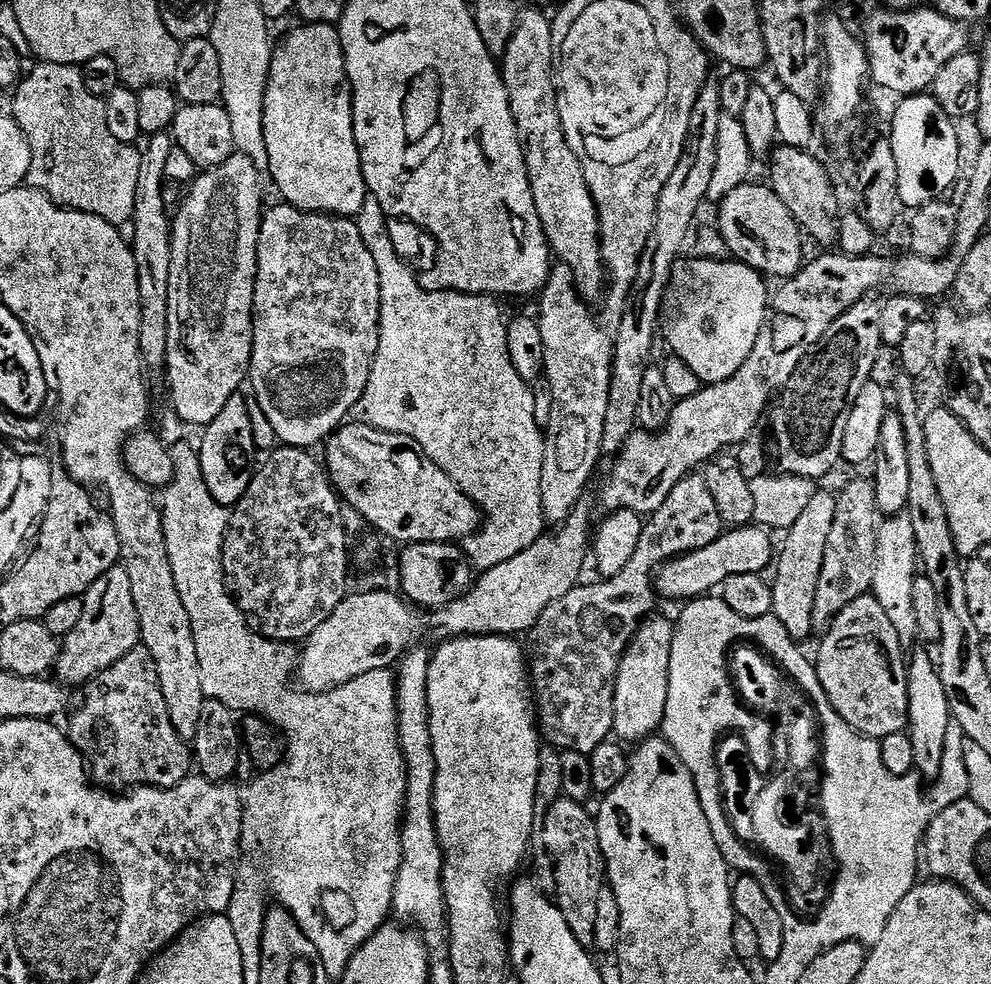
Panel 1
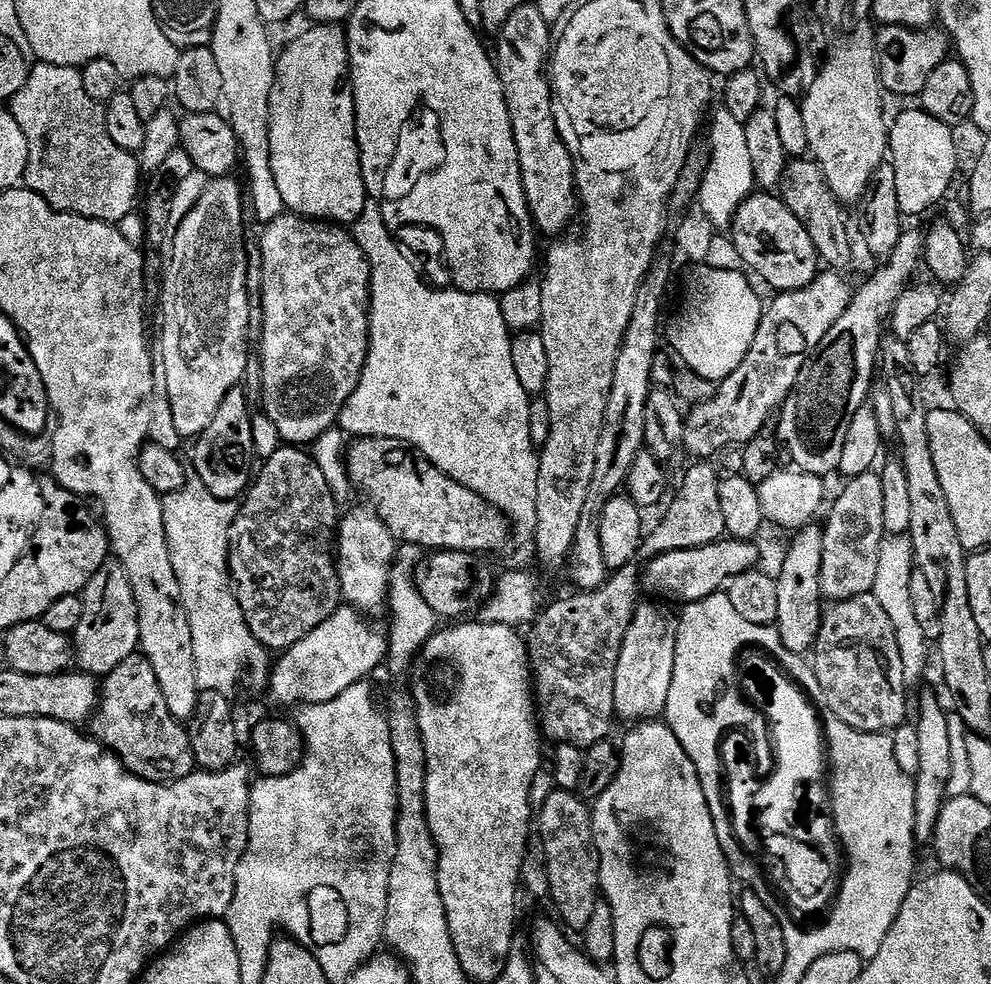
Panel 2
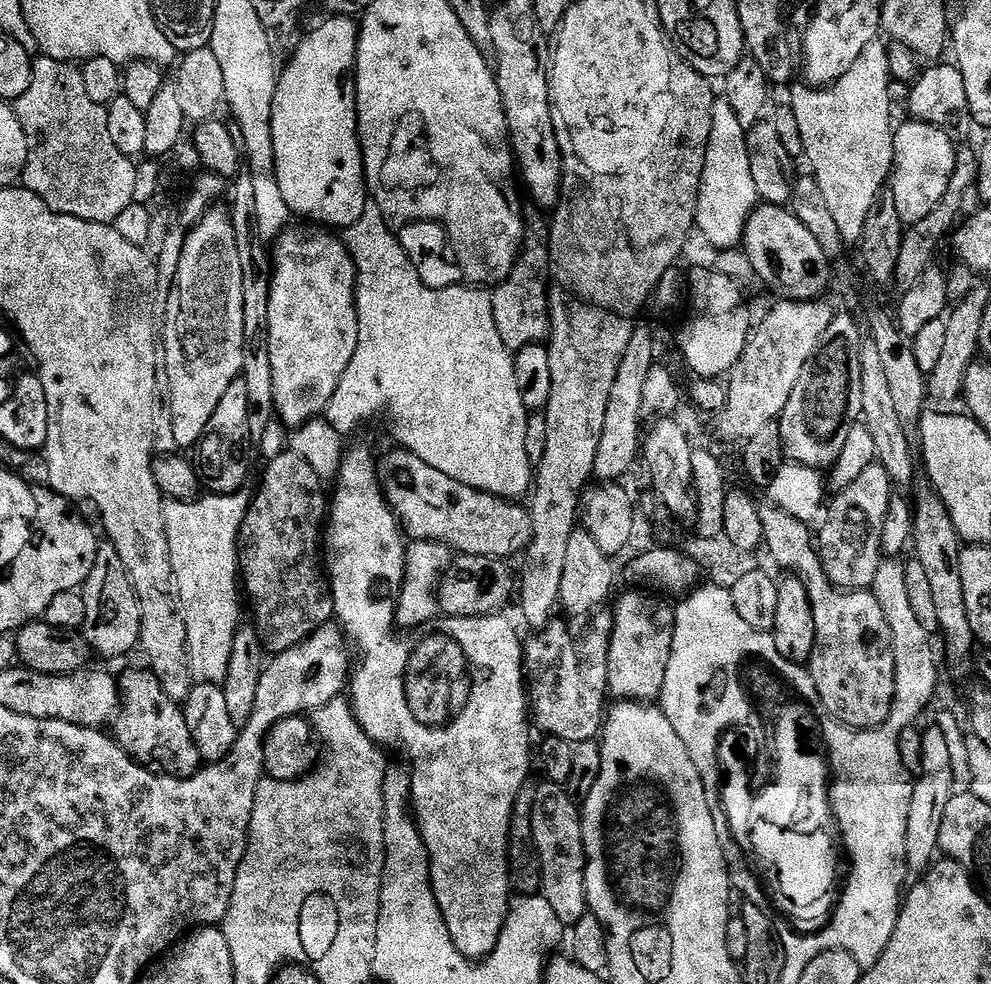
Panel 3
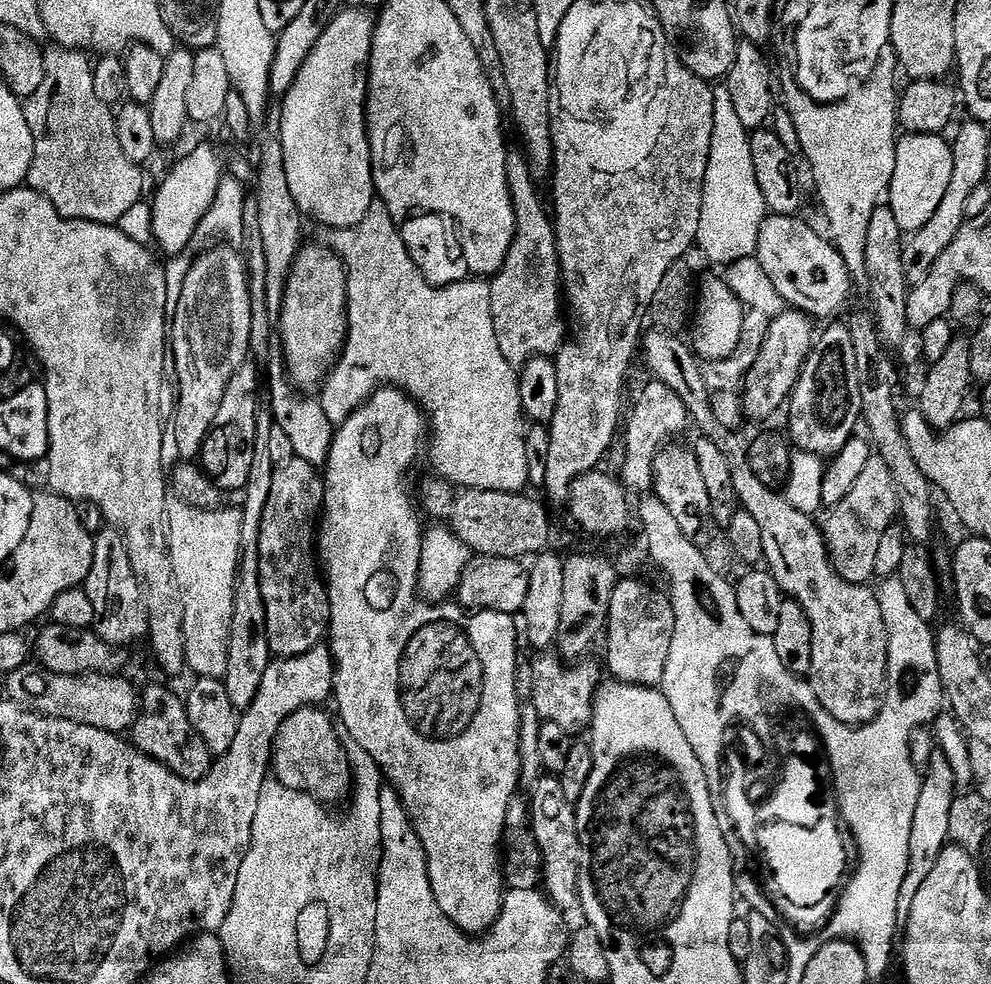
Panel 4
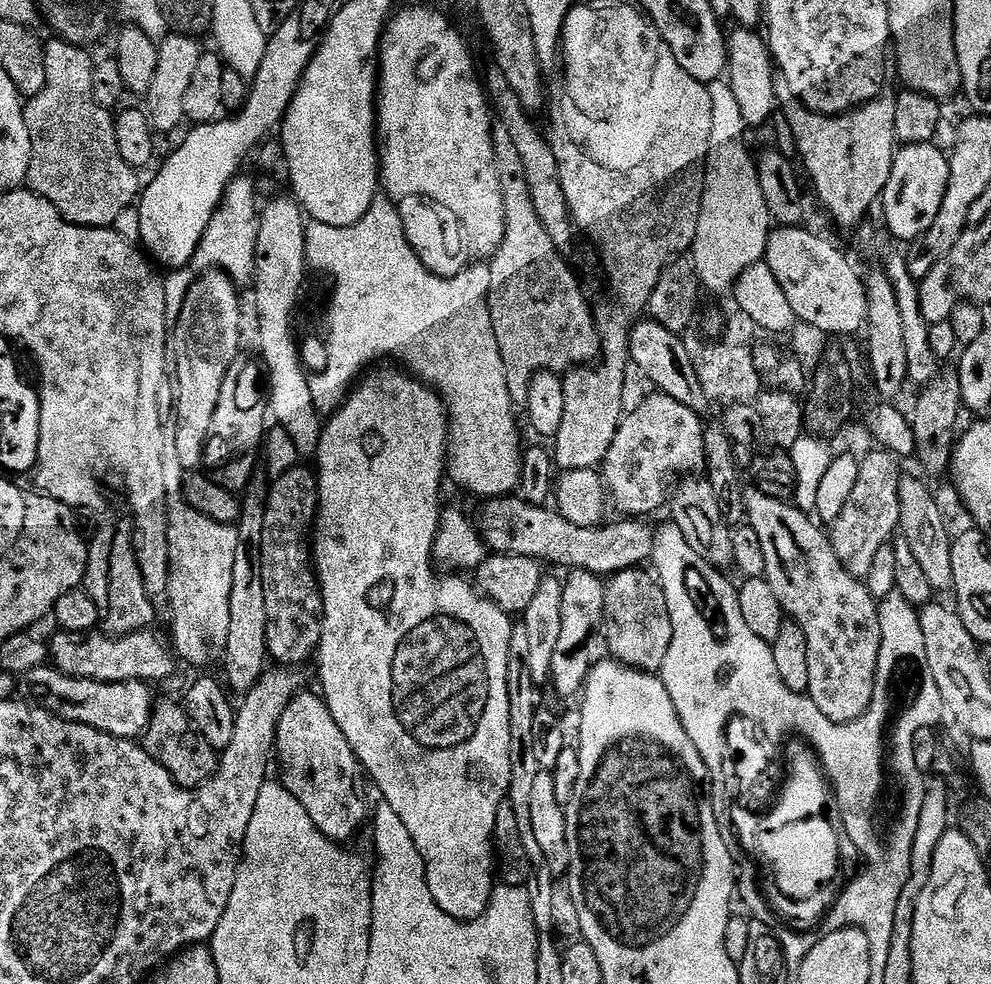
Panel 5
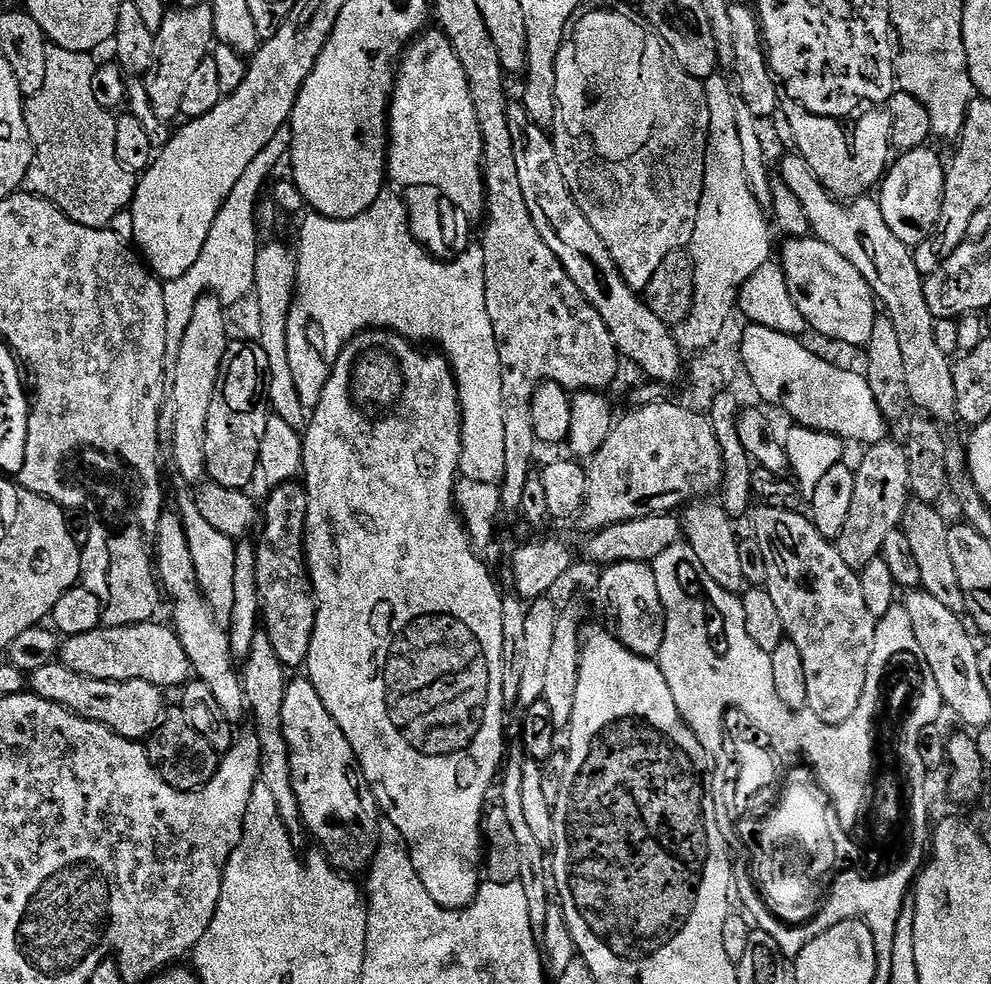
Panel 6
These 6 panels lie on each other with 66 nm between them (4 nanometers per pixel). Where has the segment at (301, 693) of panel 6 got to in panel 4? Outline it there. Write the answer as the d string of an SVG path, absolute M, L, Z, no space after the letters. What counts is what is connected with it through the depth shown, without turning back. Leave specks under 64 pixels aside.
M320 706L300 708L282 722L272 744L270 772L282 786L305 792L325 806L333 806L339 800L347 801L354 785L352 764L348 761L345 745L340 745L337 725L334 722L332 725L324 710Z

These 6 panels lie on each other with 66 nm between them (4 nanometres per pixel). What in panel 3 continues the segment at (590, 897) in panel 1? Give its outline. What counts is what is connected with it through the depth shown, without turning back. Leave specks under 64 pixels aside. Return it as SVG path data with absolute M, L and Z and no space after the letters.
M544 782L535 791L532 807L532 841L540 866L540 887L554 914L566 928L575 927L588 914L585 896L585 844L582 838L581 809L565 787Z

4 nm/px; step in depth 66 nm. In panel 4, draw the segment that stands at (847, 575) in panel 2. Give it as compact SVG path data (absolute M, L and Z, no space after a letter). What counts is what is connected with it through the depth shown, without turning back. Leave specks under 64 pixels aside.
M873 454L866 462L862 475L854 482L854 490L838 502L827 513L828 521L823 521L824 545L828 547L828 557L834 570L851 584L867 585L868 579L876 576L874 561L882 534L897 519L896 491L890 466L882 458Z

